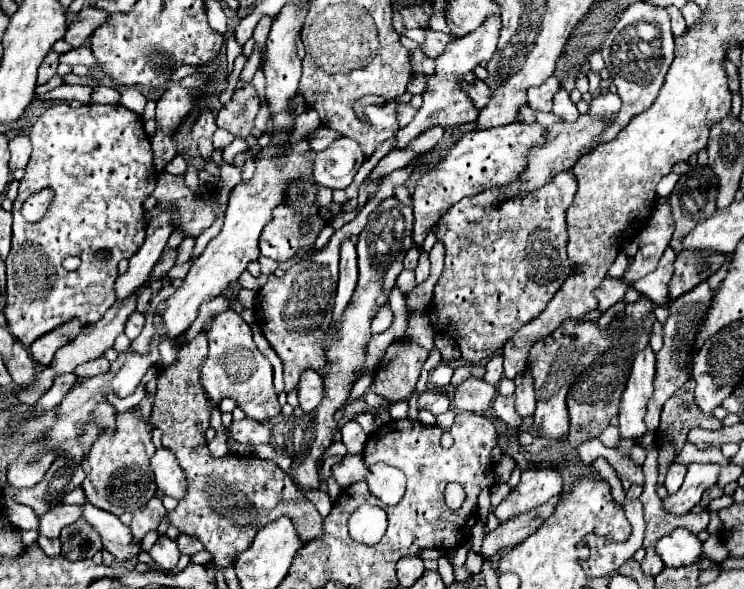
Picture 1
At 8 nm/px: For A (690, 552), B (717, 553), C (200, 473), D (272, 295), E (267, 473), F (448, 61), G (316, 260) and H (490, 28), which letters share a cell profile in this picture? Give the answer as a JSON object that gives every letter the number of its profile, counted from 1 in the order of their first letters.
{"A":1,"B":2,"C":3,"D":4,"E":3,"F":5,"G":4,"H":5}

